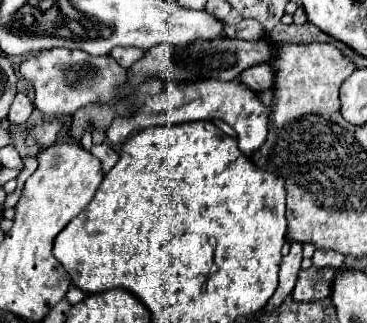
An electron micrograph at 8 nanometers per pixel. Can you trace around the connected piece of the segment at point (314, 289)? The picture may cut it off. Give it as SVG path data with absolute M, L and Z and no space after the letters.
M307 268L299 272L297 286L293 290L293 300L297 302L319 302L331 296L331 286L337 270L335 268Z

